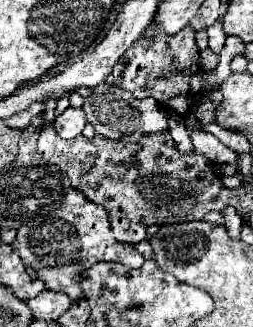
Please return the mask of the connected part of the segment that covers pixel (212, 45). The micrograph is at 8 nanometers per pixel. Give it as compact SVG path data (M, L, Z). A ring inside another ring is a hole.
M216 20L206 32L208 32L208 48L210 48L214 54L220 54L222 46L224 46L224 40L226 40L226 32L224 32L220 20Z

